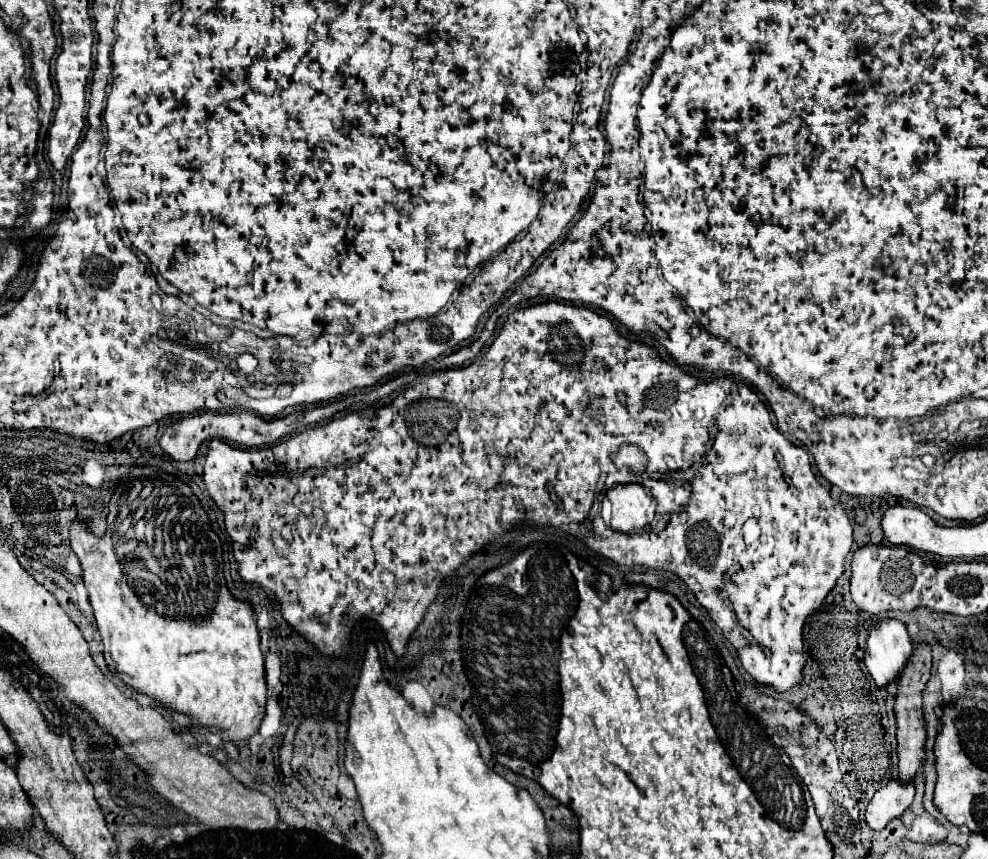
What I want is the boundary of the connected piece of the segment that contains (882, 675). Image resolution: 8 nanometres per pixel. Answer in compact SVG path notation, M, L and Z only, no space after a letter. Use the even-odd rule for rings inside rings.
M880 620L870 628L864 664L878 690L884 690L900 678L912 650L912 640L900 620Z

